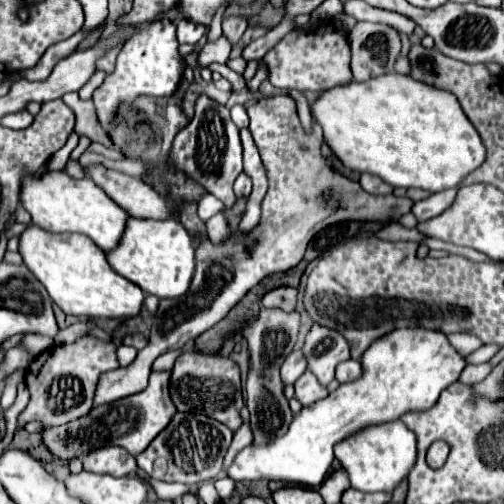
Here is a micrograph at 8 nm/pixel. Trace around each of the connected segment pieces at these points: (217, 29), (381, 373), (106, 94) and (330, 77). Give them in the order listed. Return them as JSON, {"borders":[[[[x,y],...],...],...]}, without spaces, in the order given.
{"borders":[[[[222,5],[214,15],[212,23],[208,28],[207,38],[209,41],[215,41],[223,34],[222,31],[222,17],[227,6]]],[[[420,327],[396,329],[384,335],[384,339],[376,339],[376,343],[364,351],[360,363],[362,375],[356,381],[342,383],[328,397],[294,415],[294,421],[284,437],[264,447],[242,449],[230,465],[228,477],[234,481],[276,479],[318,487],[334,461],[332,449],[338,441],[362,427],[394,421],[408,411],[430,409],[438,401],[440,393],[458,381],[462,369],[466,367],[466,361],[452,345],[448,345],[442,331],[424,331]]],[[[152,21],[146,23],[144,29],[136,29],[130,39],[124,41],[116,69],[110,73],[104,83],[94,91],[94,105],[98,111],[98,119],[104,129],[114,127],[116,111],[122,101],[132,101],[138,95],[154,95],[154,97],[166,97],[172,95],[178,87],[180,75],[186,69],[186,63],[182,55],[176,51],[178,41],[176,41],[176,25],[172,21]]],[[[332,21],[320,23],[314,31],[296,31],[286,33],[276,47],[272,47],[262,63],[268,71],[268,81],[278,89],[298,89],[298,91],[326,91],[336,85],[352,81],[350,75],[350,47],[348,35],[344,29],[338,29]]]]}

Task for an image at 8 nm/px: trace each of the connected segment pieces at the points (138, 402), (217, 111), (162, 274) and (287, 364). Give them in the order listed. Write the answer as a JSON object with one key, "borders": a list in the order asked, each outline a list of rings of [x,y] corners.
{"borders":[[[[152,371],[148,387],[144,391],[114,401],[110,405],[96,407],[90,411],[92,415],[86,415],[72,423],[46,429],[42,433],[44,443],[60,459],[74,459],[78,455],[78,447],[82,453],[88,453],[90,449],[104,447],[104,445],[120,445],[130,455],[136,457],[172,421],[172,415],[176,415],[176,407],[168,391],[168,379],[170,379],[170,371]]],[[[198,95],[194,103],[194,117],[190,125],[176,135],[170,159],[176,169],[184,171],[200,185],[204,185],[212,195],[224,201],[226,207],[232,207],[236,203],[232,185],[236,177],[242,173],[242,145],[240,131],[232,123],[230,113],[224,105],[212,101],[208,95]]],[[[128,217],[124,235],[120,237],[120,247],[116,251],[106,251],[106,259],[116,273],[140,285],[144,293],[160,299],[182,297],[188,291],[196,265],[192,237],[182,223],[176,223],[174,219],[150,221]]],[[[292,351],[280,367],[280,377],[284,379],[284,385],[292,385],[304,371],[306,371],[306,359],[302,351]]]]}

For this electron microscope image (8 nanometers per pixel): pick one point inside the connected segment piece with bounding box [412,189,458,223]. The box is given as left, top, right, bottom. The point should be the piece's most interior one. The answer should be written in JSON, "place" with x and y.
{"place":[423,210]}

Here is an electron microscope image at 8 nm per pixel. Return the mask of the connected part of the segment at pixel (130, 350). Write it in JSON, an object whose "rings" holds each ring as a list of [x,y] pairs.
{"rings":[[[120,345],[120,349],[118,349],[118,361],[120,361],[120,367],[128,367],[128,365],[136,359],[136,353],[138,353],[136,347]]]}

